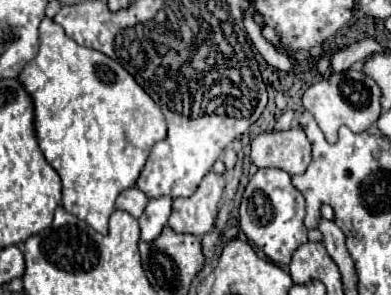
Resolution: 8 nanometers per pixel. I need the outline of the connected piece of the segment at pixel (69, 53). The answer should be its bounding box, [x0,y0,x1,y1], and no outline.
[20,18,166,234]

